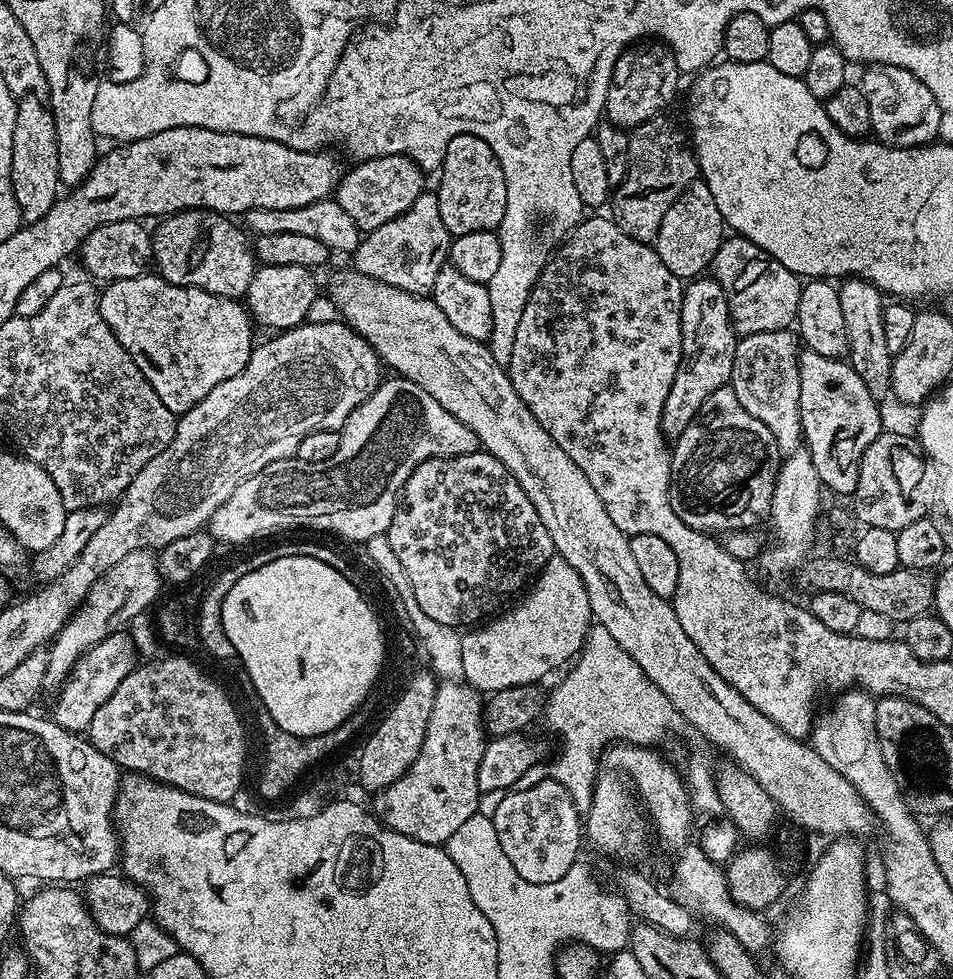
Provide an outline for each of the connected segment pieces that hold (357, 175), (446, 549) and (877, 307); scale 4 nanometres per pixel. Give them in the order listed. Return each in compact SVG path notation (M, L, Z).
M379 156L373 160L366 159L351 165L353 168L341 177L334 193L334 199L340 203L342 210L354 218L361 233L372 232L378 226L385 225L392 218L398 218L414 200L426 191L426 173L408 156Z
M483 450L461 456L434 456L431 460L418 465L414 474L410 474L410 478L400 494L400 502L396 506L396 513L386 535L390 542L390 550L394 550L394 558L398 558L402 570L406 570L406 578L410 578L410 586L414 586L414 598L418 598L418 606L422 606L422 611L430 614L430 618L434 618L434 622L442 622L446 626L459 629L479 625L485 618L491 617L497 611L495 608L507 596L514 595L516 591L519 593L554 554L552 539L546 526L542 526L542 518L538 518L538 510L534 510L534 502L530 502L530 498L526 498L522 486L518 486L518 482L510 474L510 470L506 470L506 466L502 466L502 462L498 462L498 458L494 458L489 452Z
M848 278L839 285L842 302L842 319L846 321L848 338L848 355L846 357L852 369L866 384L866 390L877 402L889 399L892 391L892 362L894 354L890 346L886 346L886 326L884 325L885 293L876 288L868 280Z

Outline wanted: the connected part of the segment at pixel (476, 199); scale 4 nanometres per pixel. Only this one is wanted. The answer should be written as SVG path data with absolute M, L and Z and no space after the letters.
M458 134L446 146L446 158L438 170L440 188L435 189L442 222L452 238L474 234L478 230L499 229L502 214L508 209L508 183L502 166L482 138L474 134Z

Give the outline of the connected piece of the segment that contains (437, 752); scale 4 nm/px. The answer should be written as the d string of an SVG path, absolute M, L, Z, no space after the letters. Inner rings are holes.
M445 680L436 689L434 710L418 758L390 786L375 793L371 811L385 828L427 844L447 845L450 834L480 807L478 766L486 743L481 693L467 682Z

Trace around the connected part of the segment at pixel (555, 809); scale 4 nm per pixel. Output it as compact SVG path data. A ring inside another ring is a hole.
M545 778L529 788L517 787L501 795L491 816L494 830L498 834L498 842L502 842L502 850L506 850L506 858L510 858L510 866L514 866L514 870L518 870L526 882L558 882L558 878L562 878L570 866L577 864L580 840L582 844L582 812L576 809L576 803L567 786L555 778Z

